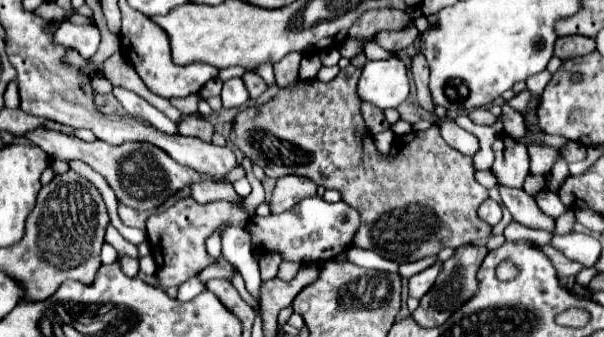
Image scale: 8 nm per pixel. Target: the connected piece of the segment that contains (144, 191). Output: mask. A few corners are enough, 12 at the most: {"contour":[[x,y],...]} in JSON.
{"contour":[[36,128],[54,160],[82,160],[116,198],[154,212],[196,182],[216,182],[148,142],[84,142]]}

